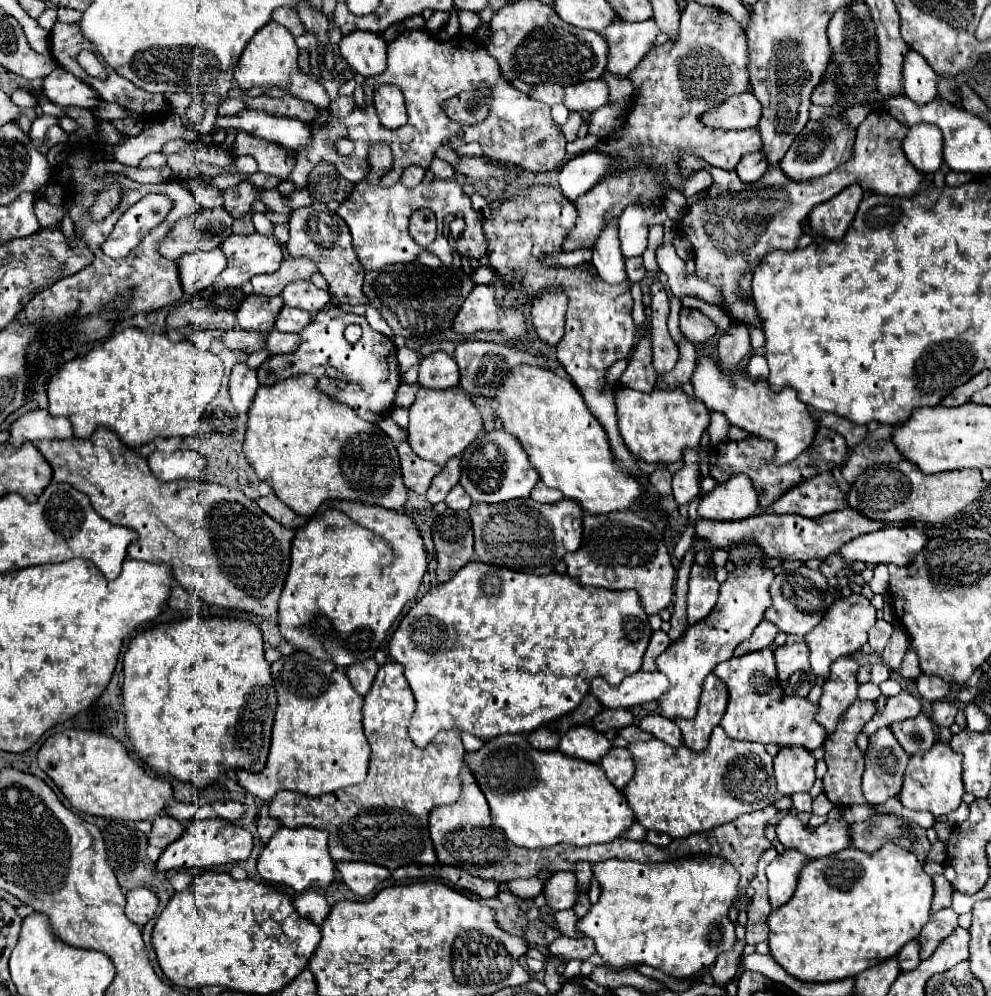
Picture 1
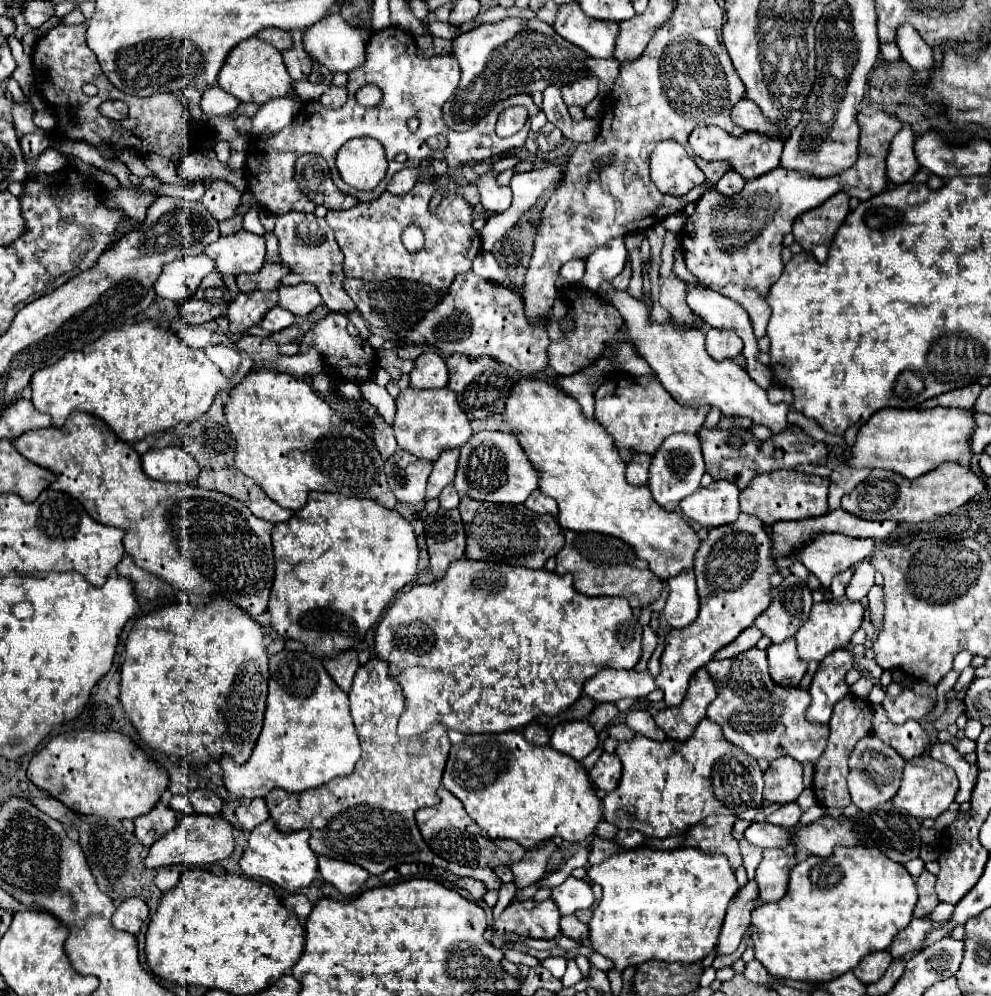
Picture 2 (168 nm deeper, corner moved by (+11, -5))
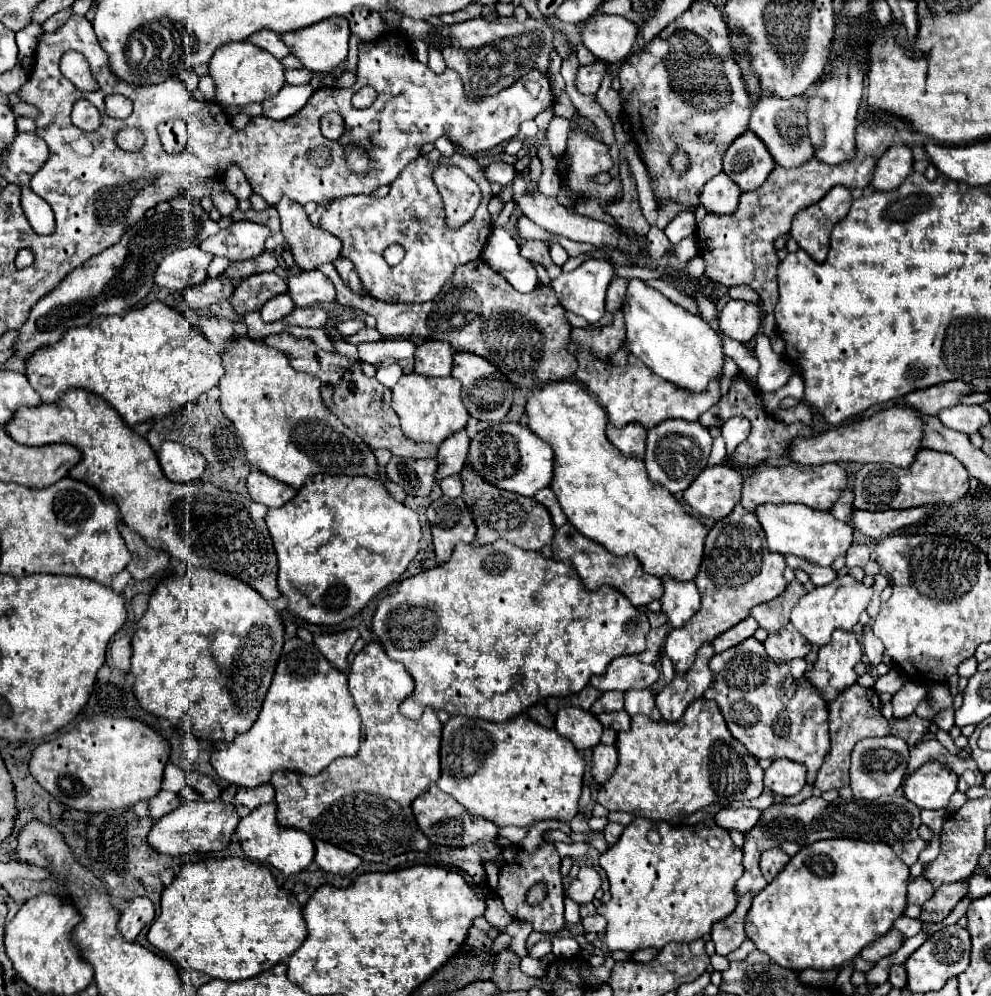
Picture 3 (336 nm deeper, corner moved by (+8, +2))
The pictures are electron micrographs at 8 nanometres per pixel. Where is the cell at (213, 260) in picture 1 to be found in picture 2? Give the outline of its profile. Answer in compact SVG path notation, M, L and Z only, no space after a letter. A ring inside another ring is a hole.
M206 254L172 260L162 268L162 274L154 284L154 290L160 298L182 304L198 290L202 278L210 274L214 266L216 266L214 260L208 258Z

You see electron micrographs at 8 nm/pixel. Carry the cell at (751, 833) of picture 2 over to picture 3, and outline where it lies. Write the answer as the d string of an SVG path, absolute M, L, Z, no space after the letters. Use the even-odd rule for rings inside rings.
M735 807L735 809L723 809L717 813L715 821L717 825L721 825L727 831L741 831L747 833L751 831L759 821L761 821L761 809L753 809L753 807Z

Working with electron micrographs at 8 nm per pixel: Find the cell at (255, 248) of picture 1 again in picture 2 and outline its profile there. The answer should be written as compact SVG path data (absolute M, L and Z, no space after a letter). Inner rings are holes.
M238 230L230 236L220 236L214 244L206 246L206 254L216 262L220 274L252 274L258 272L266 262L266 240L264 236Z

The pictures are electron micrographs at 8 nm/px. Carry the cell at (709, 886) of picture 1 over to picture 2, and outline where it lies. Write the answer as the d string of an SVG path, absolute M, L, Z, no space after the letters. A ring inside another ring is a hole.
M638 846L626 852L618 852L588 870L588 878L602 886L602 898L594 908L590 920L590 942L596 952L614 962L618 970L626 966L638 966L648 960L684 962L692 964L702 960L716 948L722 918L728 902L738 890L738 882L730 862L720 854L706 854L698 848L684 846L674 850L652 850Z

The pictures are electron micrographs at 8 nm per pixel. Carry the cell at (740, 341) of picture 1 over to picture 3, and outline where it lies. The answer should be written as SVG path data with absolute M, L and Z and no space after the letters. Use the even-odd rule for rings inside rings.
M731 299L719 313L719 325L729 339L749 343L759 331L759 305Z

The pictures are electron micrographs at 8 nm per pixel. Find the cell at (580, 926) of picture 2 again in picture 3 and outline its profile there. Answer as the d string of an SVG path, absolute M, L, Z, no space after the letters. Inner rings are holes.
M593 915L593 917L585 917L583 919L583 929L587 933L603 933L605 931L605 919L601 915Z

